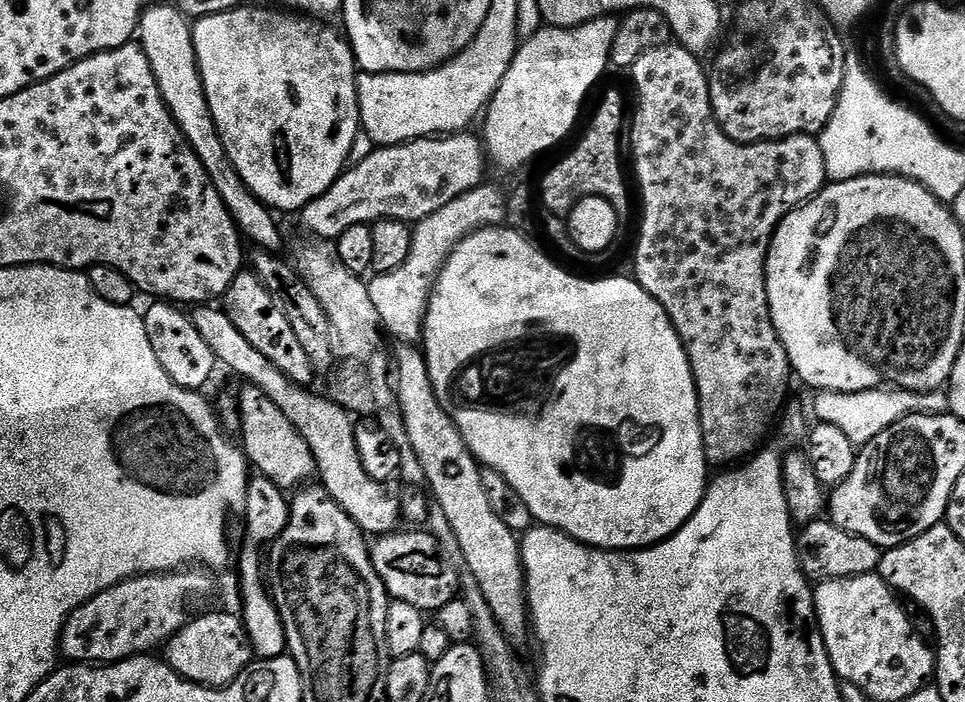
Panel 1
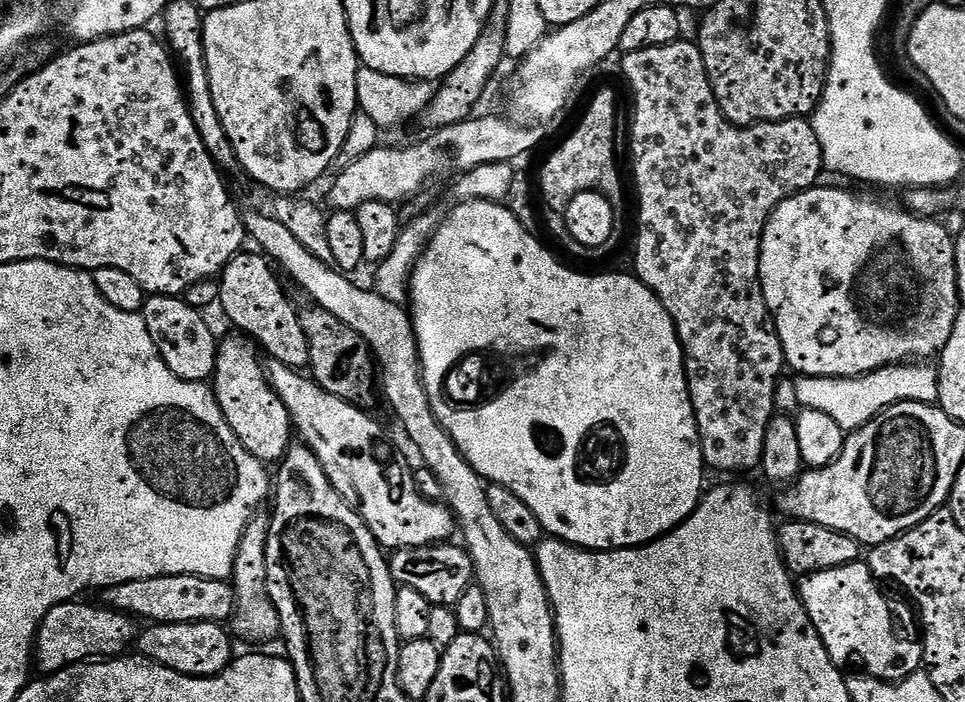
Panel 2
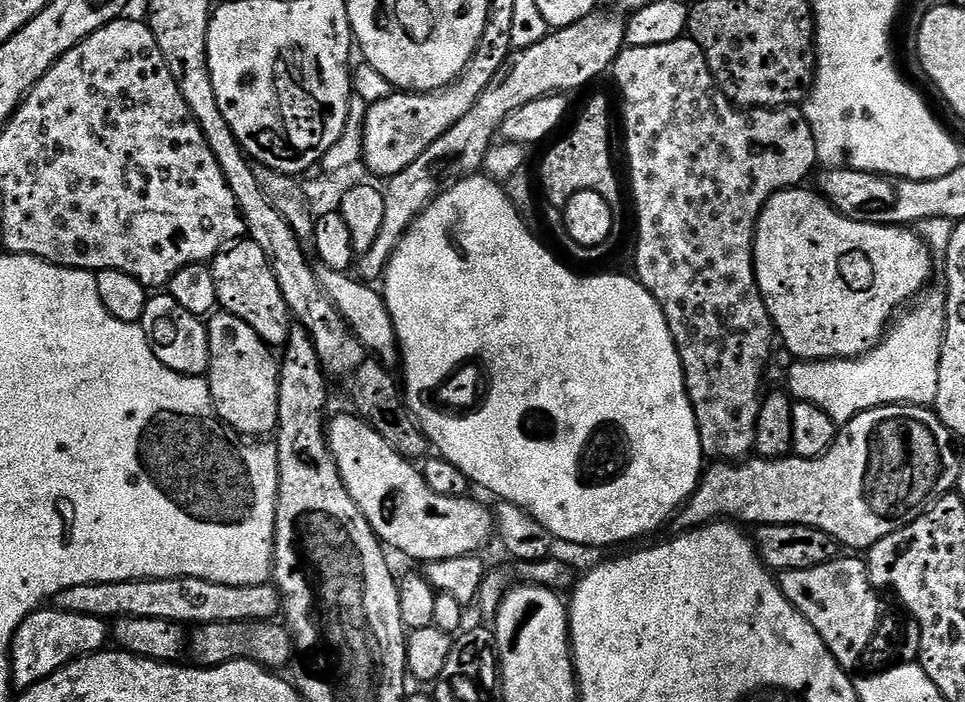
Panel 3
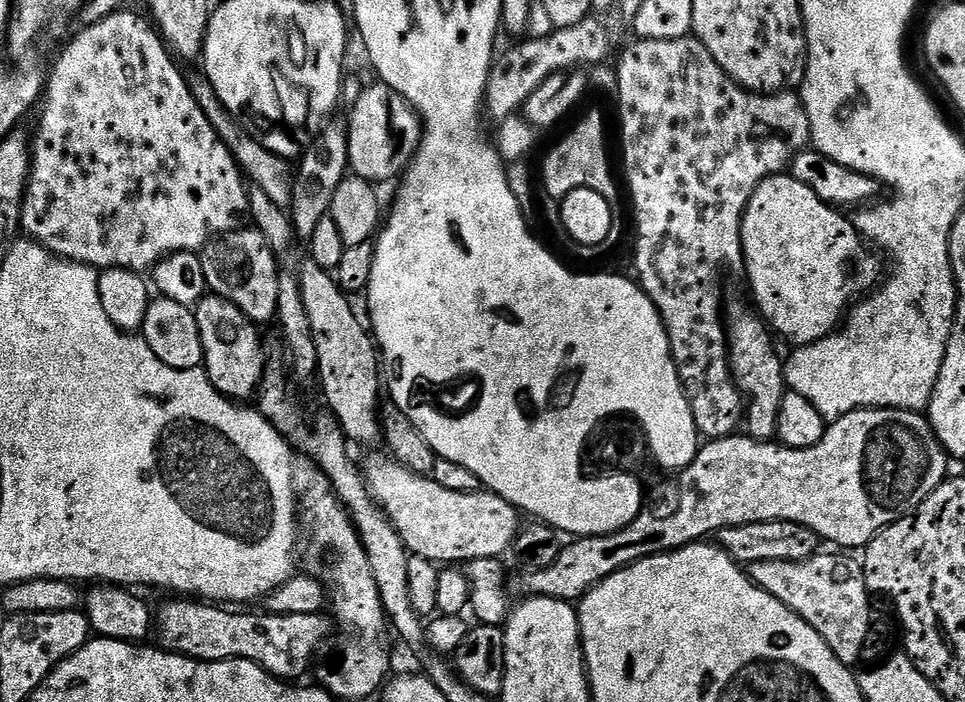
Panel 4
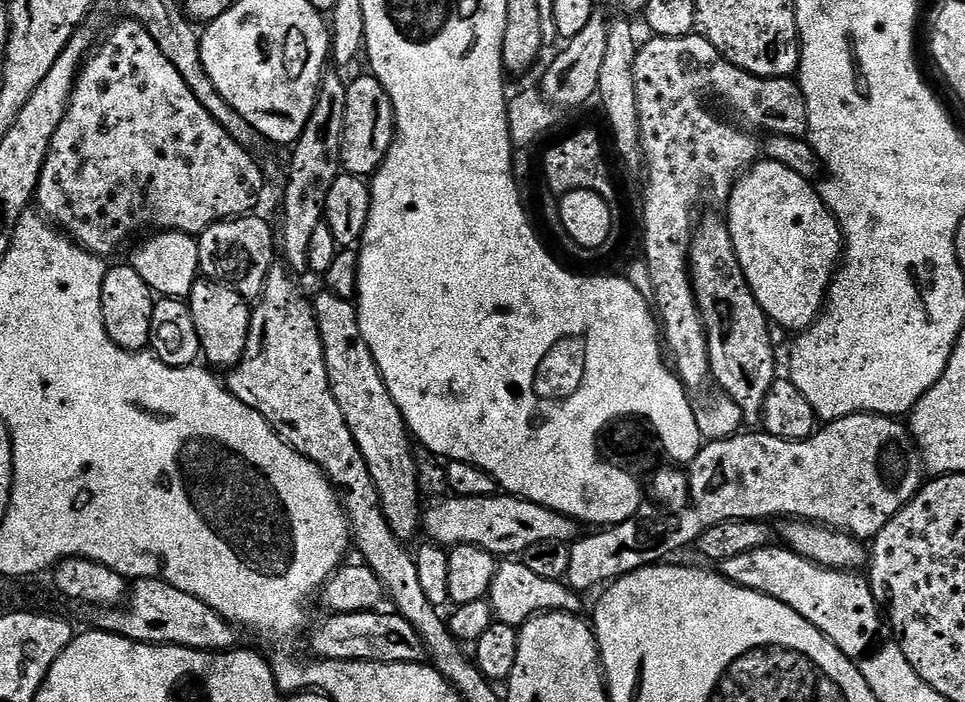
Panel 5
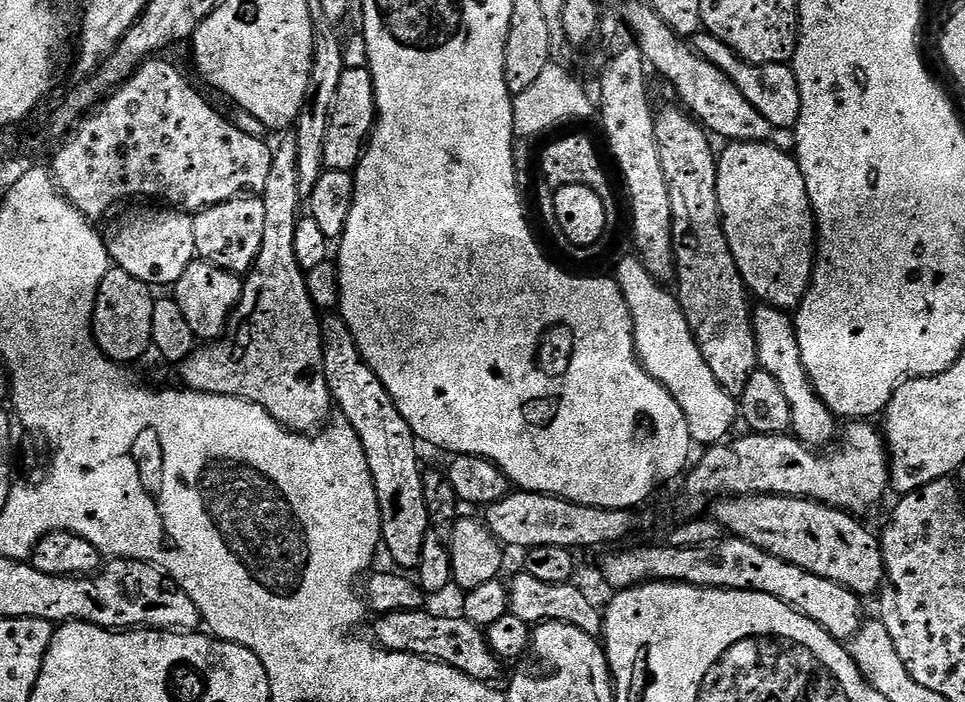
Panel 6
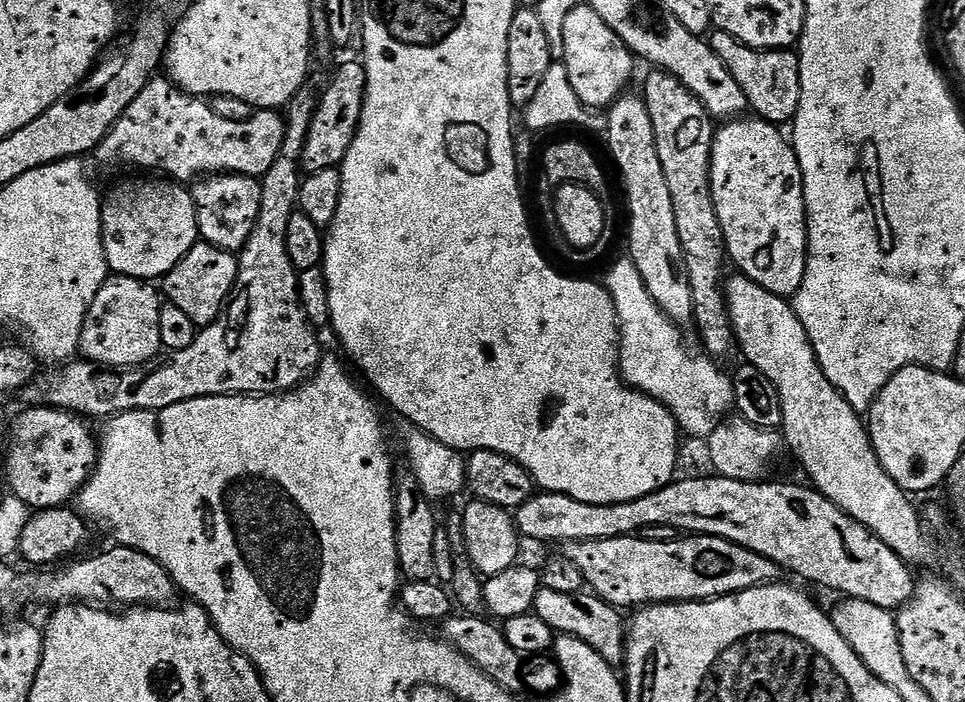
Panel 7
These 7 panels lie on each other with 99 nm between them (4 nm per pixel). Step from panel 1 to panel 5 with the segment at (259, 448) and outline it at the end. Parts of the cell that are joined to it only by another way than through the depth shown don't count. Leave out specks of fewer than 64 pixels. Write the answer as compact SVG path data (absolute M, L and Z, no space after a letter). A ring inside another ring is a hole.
M200 278L186 297L186 303L198 330L203 359L208 359L209 365L217 364L218 367L224 368L223 370L234 366L244 353L248 341L248 327L252 317L249 301L242 299L229 284Z

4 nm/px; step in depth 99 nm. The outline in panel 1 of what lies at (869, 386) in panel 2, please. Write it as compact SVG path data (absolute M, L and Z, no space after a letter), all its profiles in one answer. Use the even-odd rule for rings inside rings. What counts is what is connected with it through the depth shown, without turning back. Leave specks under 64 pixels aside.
M891 387L871 388L861 392L821 392L817 391L816 396L816 417L822 424L838 426L846 438L857 446L862 446L898 422L911 412L931 412L933 414L944 414L948 412L948 393L944 390L937 390L931 395L917 394L903 390L893 390Z

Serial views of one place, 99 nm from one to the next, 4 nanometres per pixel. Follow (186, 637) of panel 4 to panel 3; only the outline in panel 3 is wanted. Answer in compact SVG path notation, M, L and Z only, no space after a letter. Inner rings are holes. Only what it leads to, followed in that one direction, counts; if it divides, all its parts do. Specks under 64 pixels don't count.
M270 620L214 622L193 627L190 632L190 656L191 652L196 659L193 661L200 666L225 664L231 660L253 660L269 670L284 670L294 659L291 631L283 623Z

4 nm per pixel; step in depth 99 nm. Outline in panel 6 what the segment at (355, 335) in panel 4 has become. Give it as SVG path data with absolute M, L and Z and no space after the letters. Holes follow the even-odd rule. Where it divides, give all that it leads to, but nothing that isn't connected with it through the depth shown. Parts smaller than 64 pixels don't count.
M328 314L320 321L324 339L324 373L335 407L348 412L347 421L356 429L372 471L380 503L382 544L400 570L419 569L426 538L433 527L423 496L424 472L420 468L420 452L412 427L402 418L398 406L390 398L386 386L364 361L354 334L339 314Z

